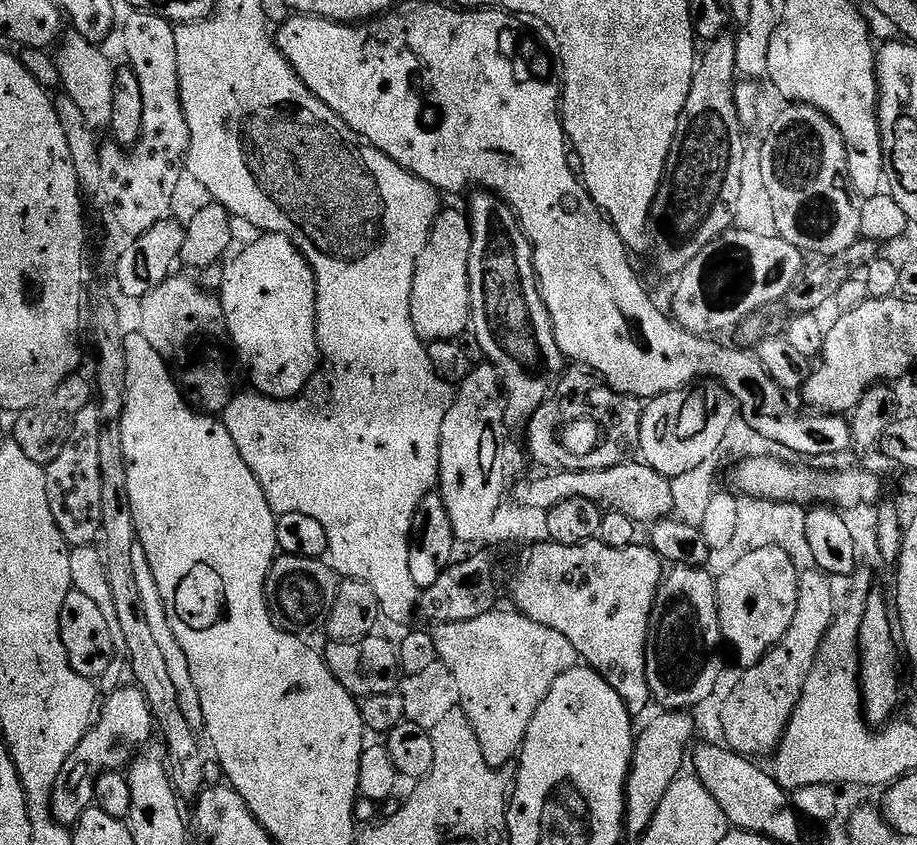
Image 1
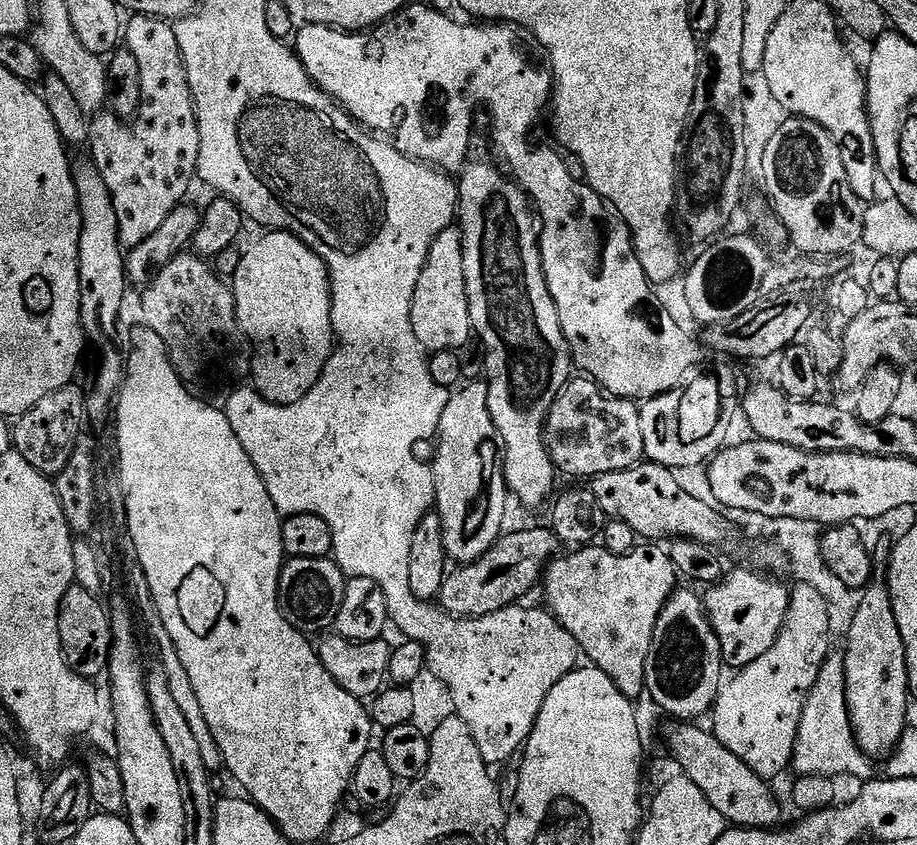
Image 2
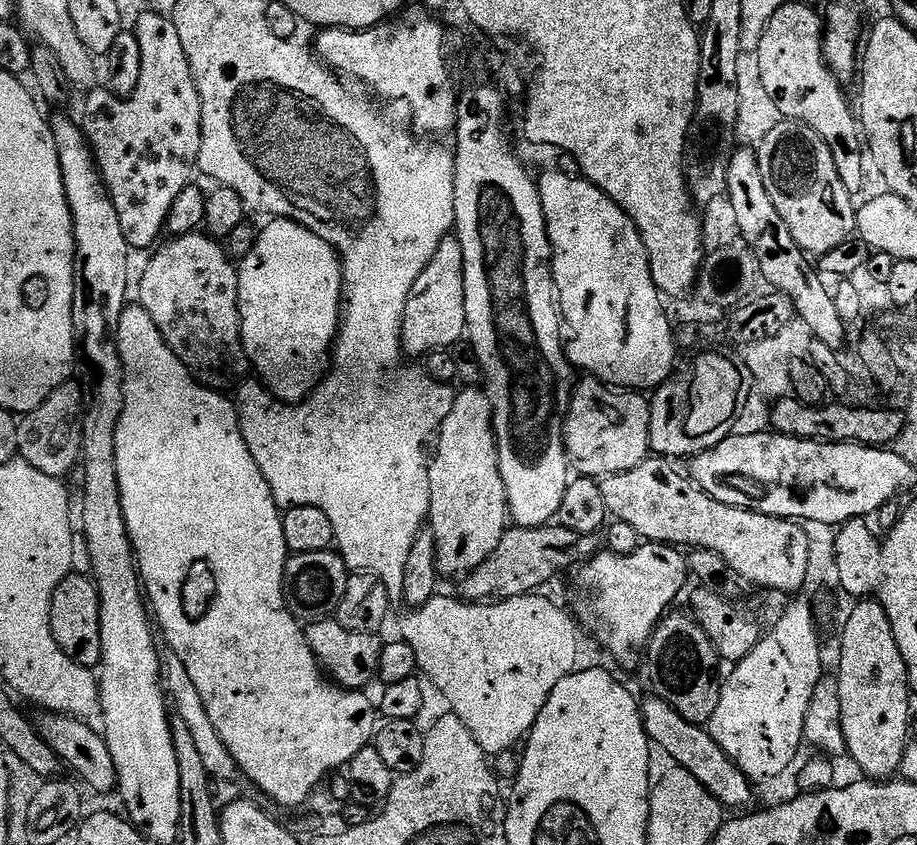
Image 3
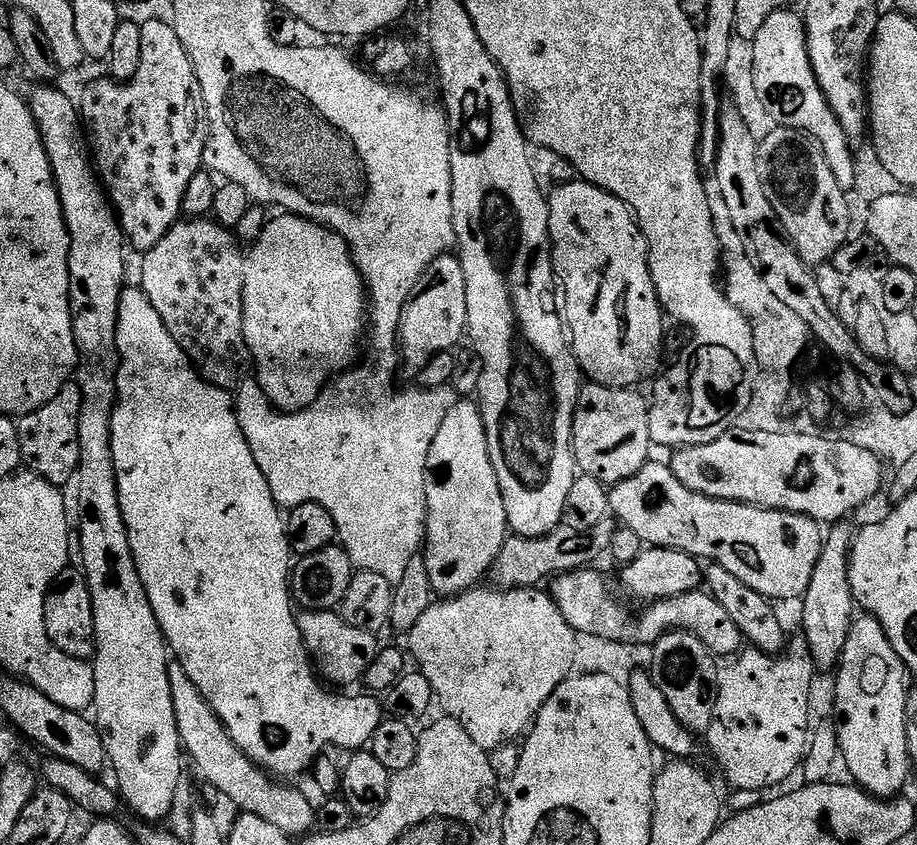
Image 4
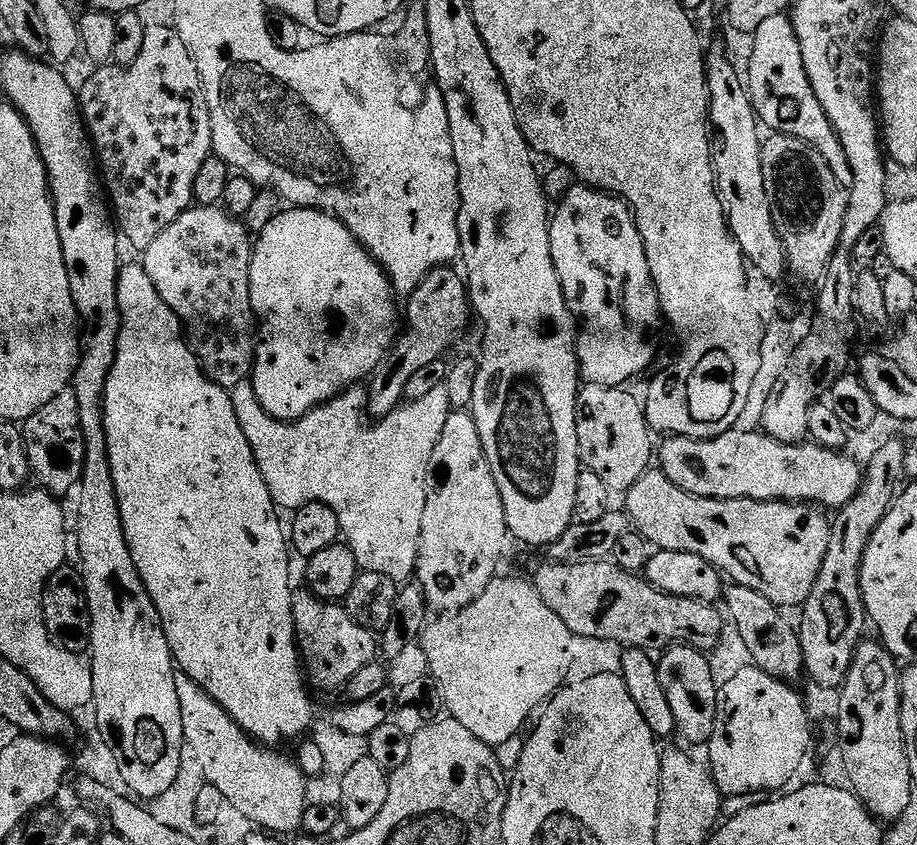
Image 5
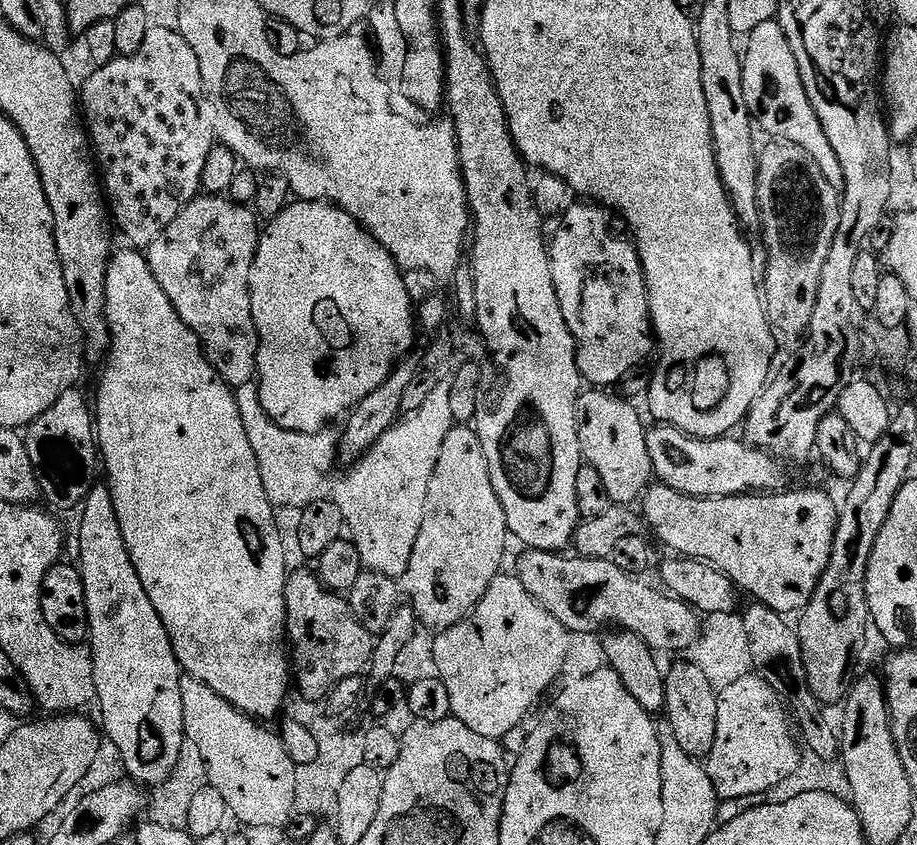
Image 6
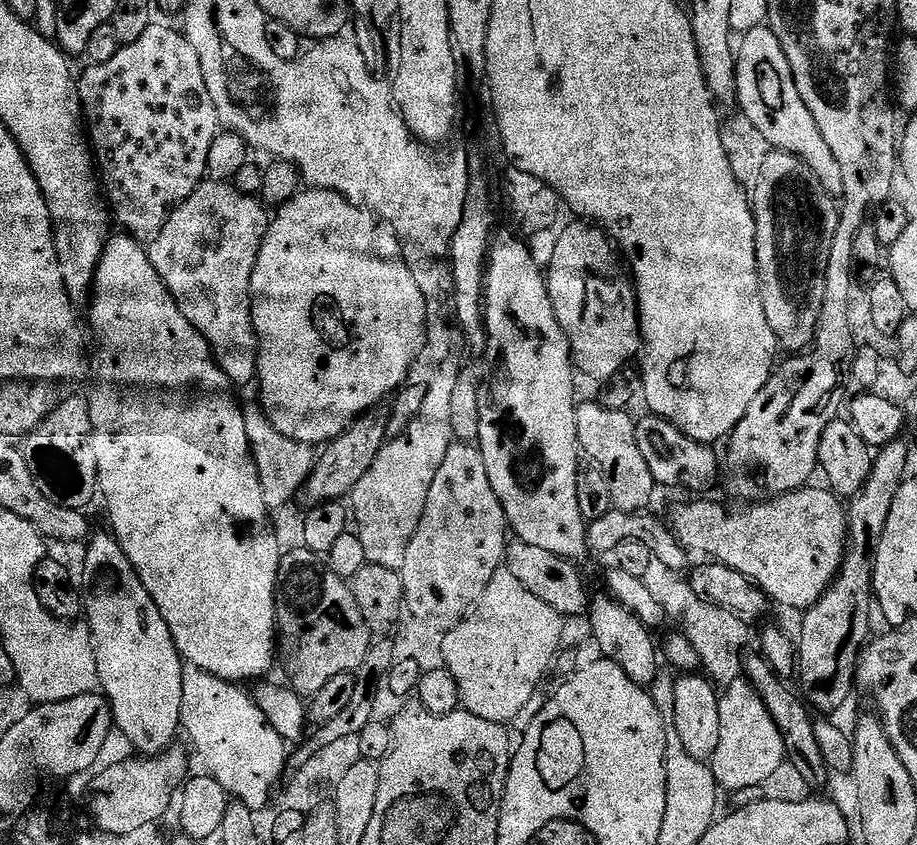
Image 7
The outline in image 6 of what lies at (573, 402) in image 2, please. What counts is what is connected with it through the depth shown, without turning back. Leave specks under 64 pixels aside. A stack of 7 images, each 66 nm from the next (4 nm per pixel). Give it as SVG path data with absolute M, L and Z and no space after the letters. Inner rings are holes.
M584 390L576 399L576 424L578 426L578 442L583 463L594 466L598 470L602 482L606 486L606 494L610 494L613 505L632 506L643 497L654 480L654 469L648 445L650 437L644 433L644 424L632 404L611 396L608 390Z

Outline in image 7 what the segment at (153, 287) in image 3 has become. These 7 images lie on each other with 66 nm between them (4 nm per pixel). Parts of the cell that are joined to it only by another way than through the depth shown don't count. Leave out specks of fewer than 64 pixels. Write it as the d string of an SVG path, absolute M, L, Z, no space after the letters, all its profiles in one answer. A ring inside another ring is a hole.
M208 178L198 185L190 198L169 211L158 238L147 245L150 262L154 262L154 270L158 270L178 310L182 310L182 314L186 314L191 324L206 338L217 366L236 386L248 386L257 379L256 359L260 343L252 321L252 275L269 223L269 209L256 196L239 192L235 183Z

